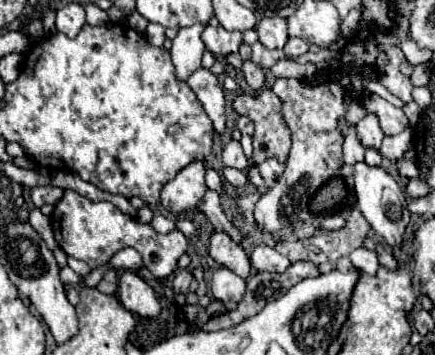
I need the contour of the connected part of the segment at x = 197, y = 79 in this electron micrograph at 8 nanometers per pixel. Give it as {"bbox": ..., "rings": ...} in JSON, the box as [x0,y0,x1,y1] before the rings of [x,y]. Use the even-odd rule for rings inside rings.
{"bbox":[187,68,225,134],"rings":[[[199,68],[197,72],[193,72],[193,76],[189,76],[187,84],[201,100],[207,116],[213,122],[215,132],[225,134],[225,98],[217,76],[207,68]]]}

